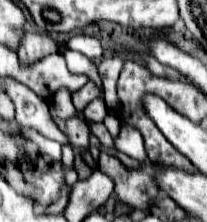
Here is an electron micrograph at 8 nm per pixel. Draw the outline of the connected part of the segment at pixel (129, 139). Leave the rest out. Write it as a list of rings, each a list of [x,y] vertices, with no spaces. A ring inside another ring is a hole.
[[[122,126],[120,128],[120,134],[118,138],[114,140],[116,142],[116,150],[122,152],[122,154],[128,154],[132,158],[136,158],[139,162],[146,162],[146,154],[144,154],[144,142],[142,142],[142,136],[136,128],[132,126]]]

